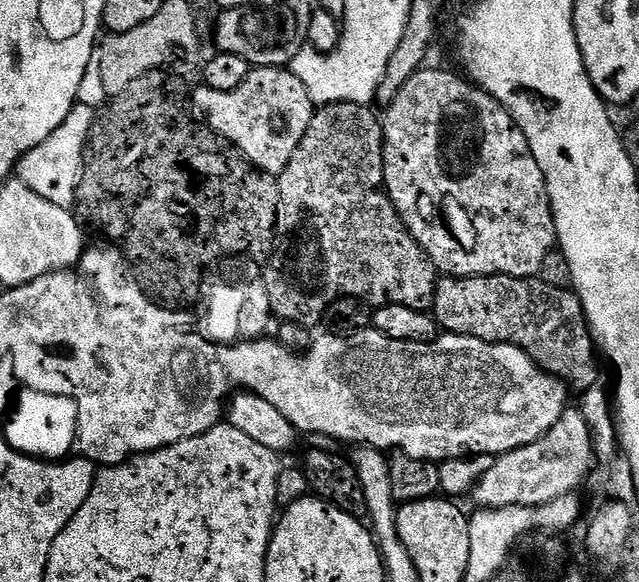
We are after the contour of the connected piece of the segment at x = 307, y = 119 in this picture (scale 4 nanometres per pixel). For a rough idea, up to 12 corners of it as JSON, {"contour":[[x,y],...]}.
{"contour":[[282,66],[249,69],[234,92],[200,84],[199,116],[279,176],[314,103]]}

